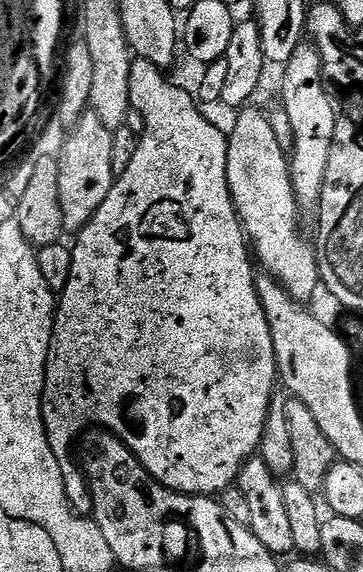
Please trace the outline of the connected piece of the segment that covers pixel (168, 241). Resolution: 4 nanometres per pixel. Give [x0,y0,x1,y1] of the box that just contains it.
[41,58,279,514]

